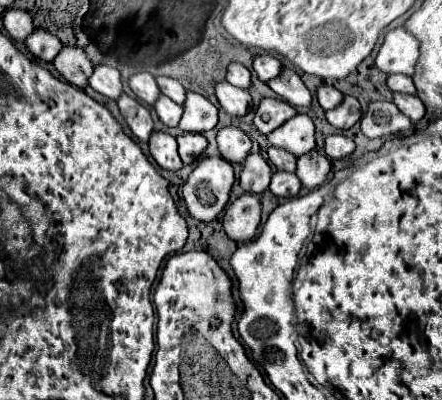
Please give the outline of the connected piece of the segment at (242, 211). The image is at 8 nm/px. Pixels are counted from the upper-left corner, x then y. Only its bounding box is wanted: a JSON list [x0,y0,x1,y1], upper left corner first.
[223,196,261,242]

